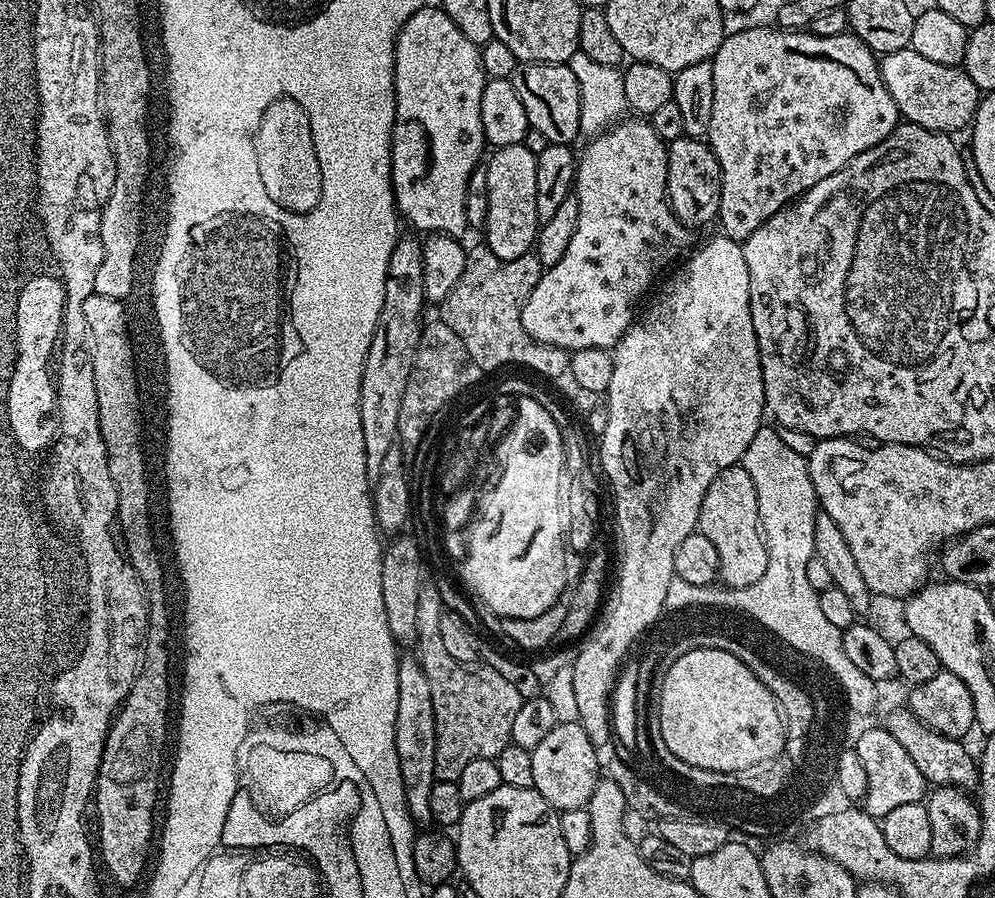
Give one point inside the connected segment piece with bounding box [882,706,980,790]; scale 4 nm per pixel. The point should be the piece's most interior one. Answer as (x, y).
(944, 762)

